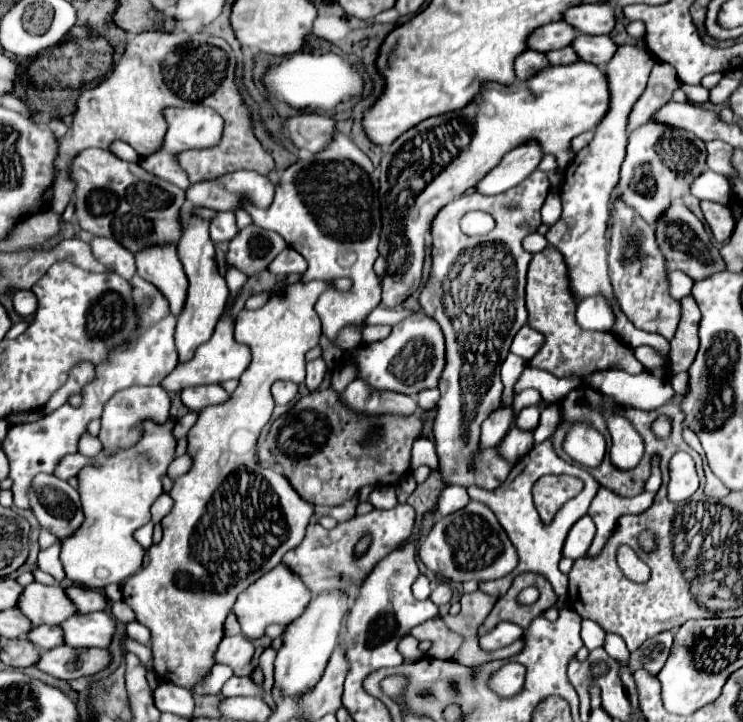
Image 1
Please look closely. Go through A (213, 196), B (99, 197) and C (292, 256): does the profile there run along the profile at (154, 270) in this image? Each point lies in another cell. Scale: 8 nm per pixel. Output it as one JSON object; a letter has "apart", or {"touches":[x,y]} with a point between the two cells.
{"A":"apart","B":{"touches":[155,243]},"C":"apart"}

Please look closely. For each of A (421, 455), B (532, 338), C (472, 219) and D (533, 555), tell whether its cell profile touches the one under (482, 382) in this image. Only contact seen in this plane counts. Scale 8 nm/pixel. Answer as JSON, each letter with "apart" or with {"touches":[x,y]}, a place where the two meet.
{"A":{"touches":[437,453]},"B":{"touches":[514,337]},"C":{"touches":[477,235]},"D":{"touches":[497,486]}}

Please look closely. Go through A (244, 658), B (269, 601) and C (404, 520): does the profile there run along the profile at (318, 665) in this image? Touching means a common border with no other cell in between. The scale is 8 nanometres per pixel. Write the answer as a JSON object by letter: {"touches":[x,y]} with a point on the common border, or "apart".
{"A":"apart","B":{"touches":[300,615]},"C":{"touches":[335,590]}}

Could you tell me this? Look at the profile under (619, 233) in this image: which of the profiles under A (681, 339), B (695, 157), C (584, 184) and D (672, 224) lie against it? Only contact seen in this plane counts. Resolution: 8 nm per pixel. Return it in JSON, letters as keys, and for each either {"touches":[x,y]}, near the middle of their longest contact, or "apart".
{"A":{"touches":[678,321]},"B":{"touches":[633,209]},"C":{"touches":[617,304]},"D":{"touches":[659,250]}}

